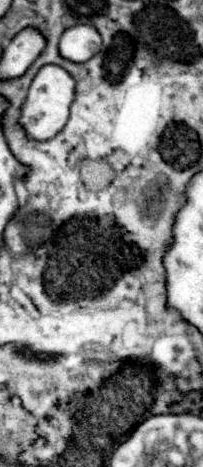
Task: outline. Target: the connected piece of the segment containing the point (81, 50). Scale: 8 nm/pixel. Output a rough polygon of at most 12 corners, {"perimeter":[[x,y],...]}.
{"perimeter":[[91,25],[65,29],[59,53],[85,63],[99,51],[99,33]]}

